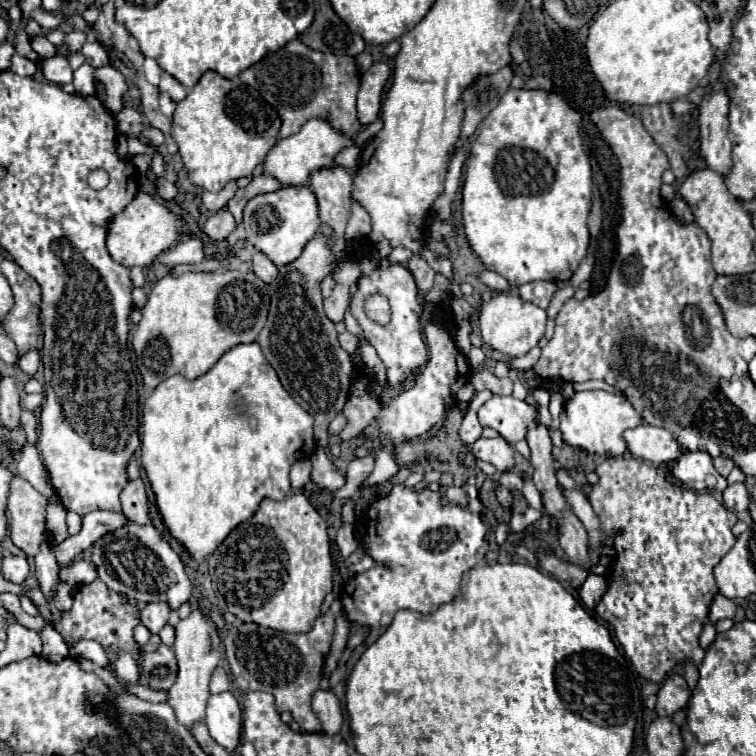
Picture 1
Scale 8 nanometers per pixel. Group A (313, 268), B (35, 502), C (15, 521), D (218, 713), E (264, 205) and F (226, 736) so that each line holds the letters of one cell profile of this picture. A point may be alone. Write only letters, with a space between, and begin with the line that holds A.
A
B C
D F
E

